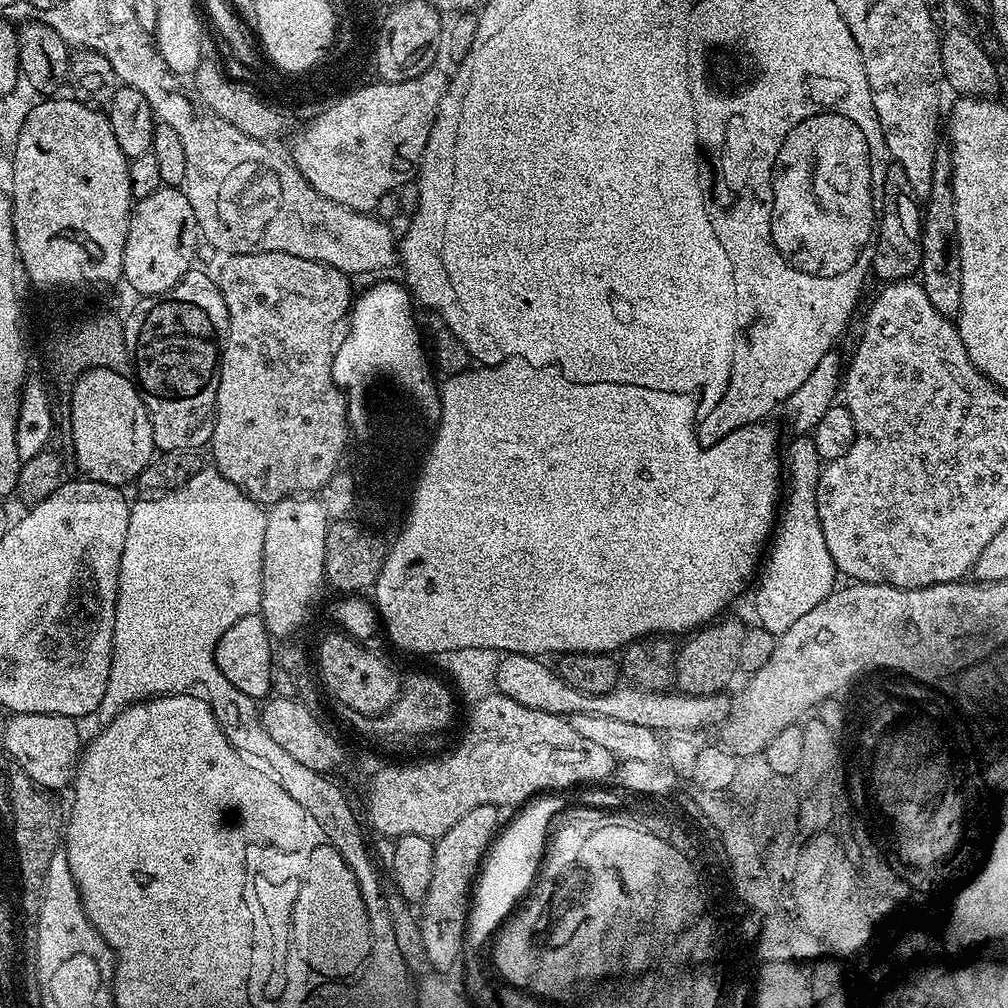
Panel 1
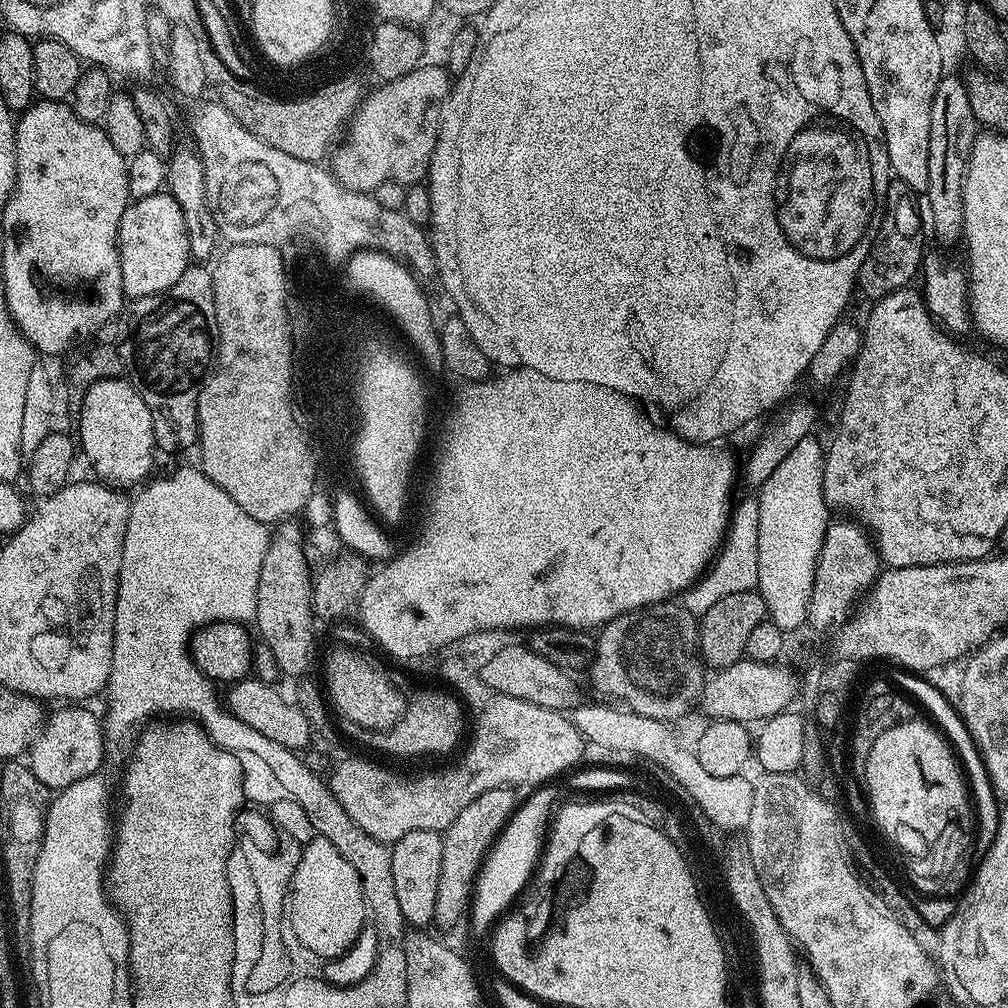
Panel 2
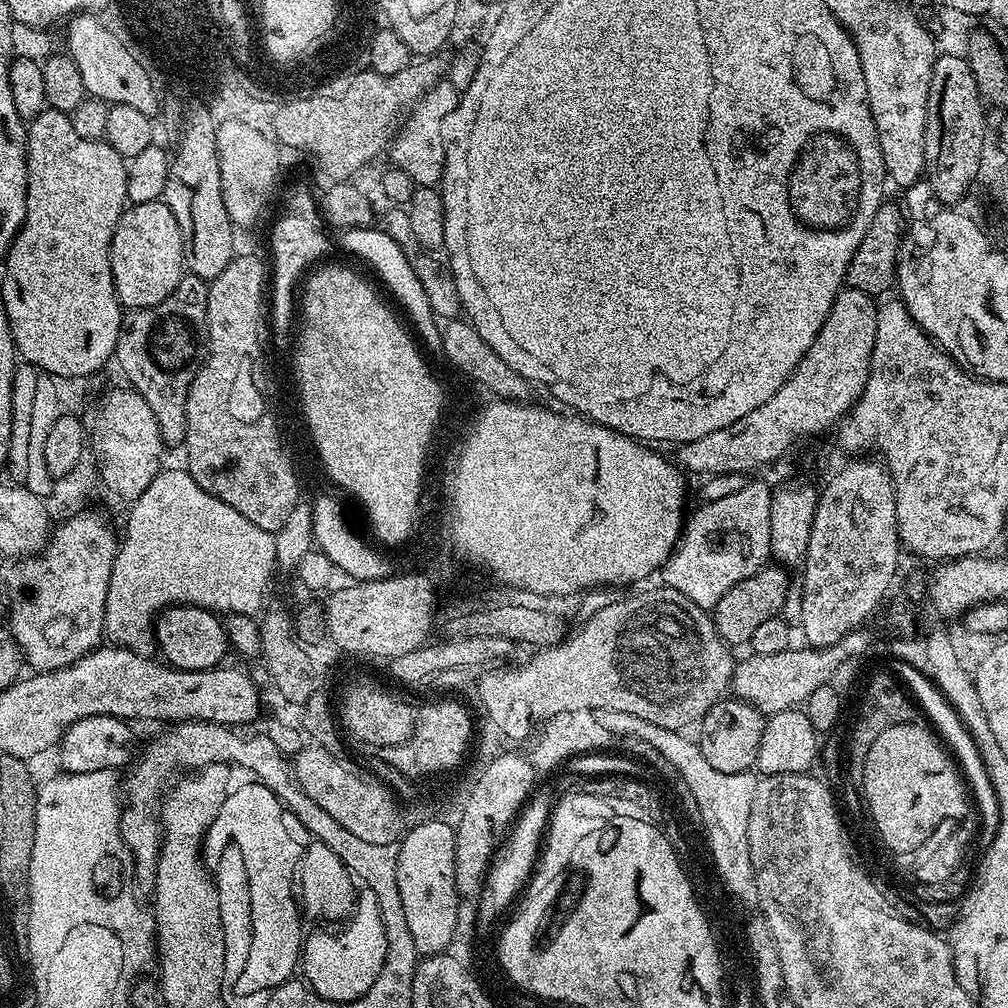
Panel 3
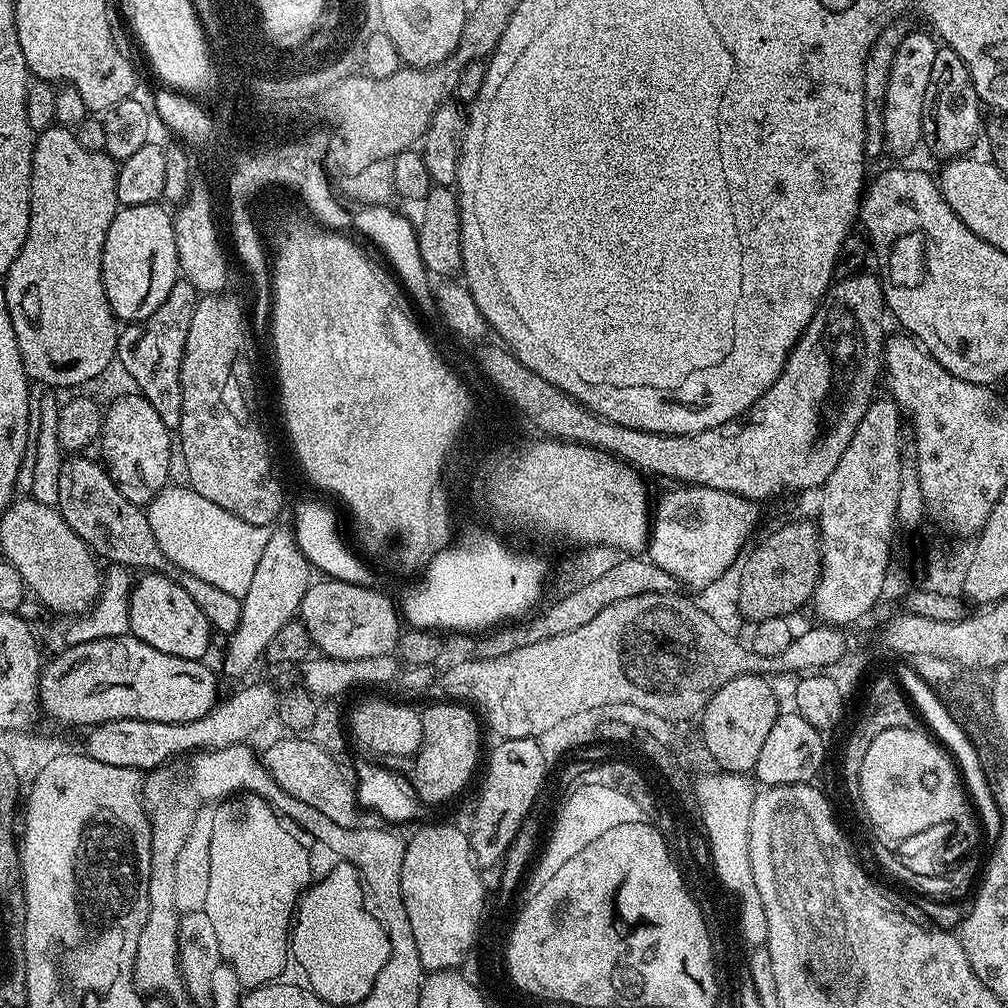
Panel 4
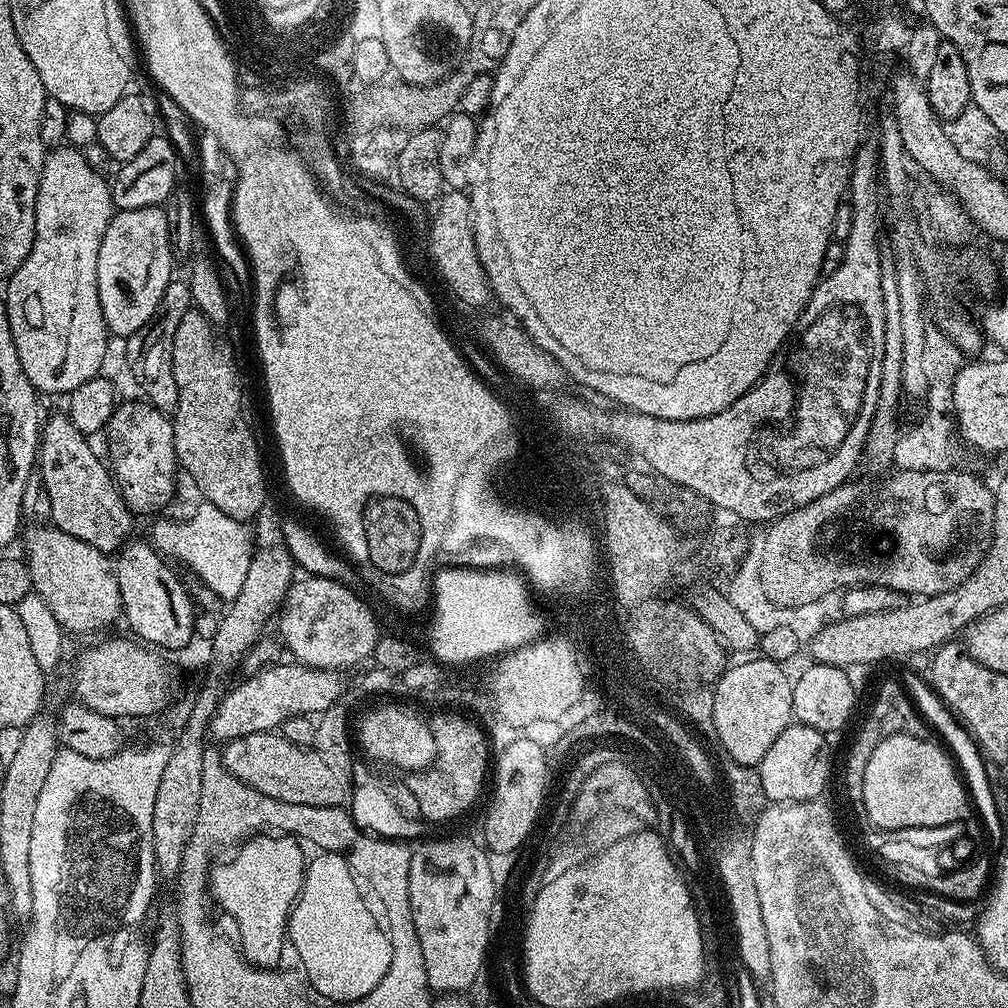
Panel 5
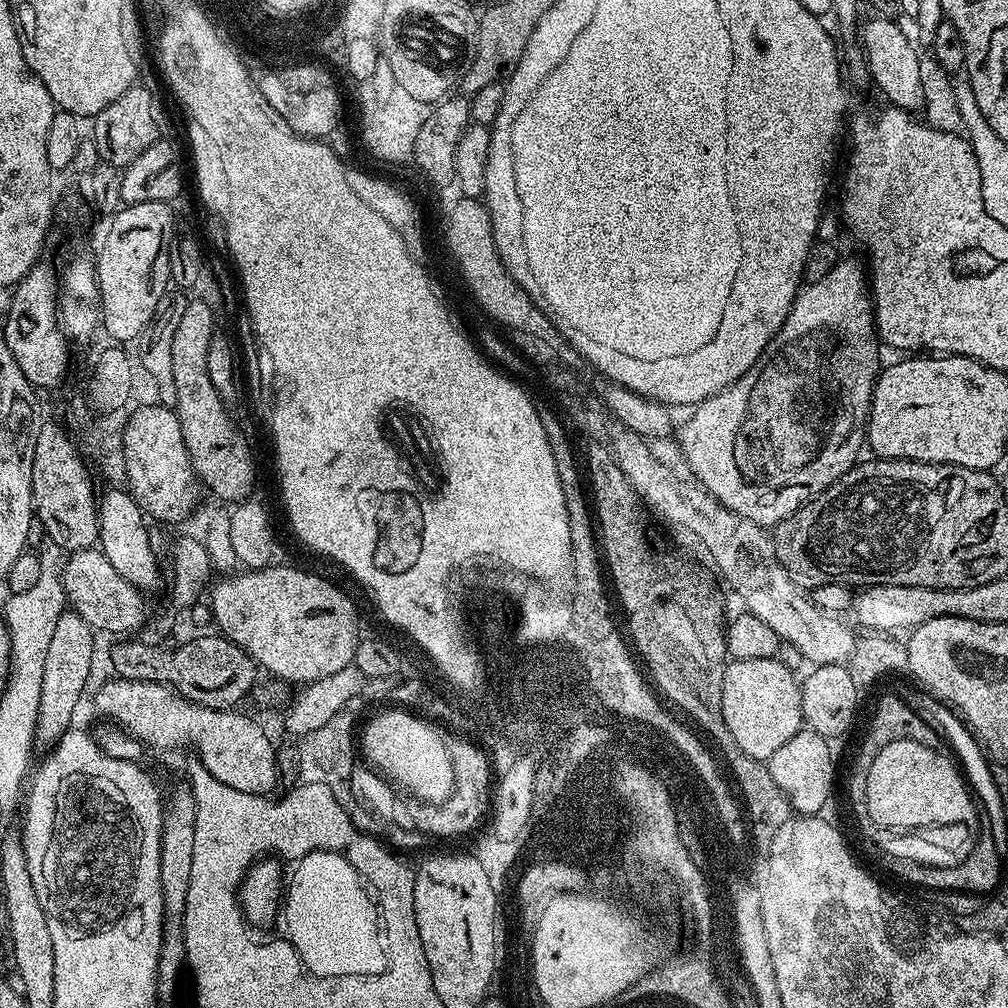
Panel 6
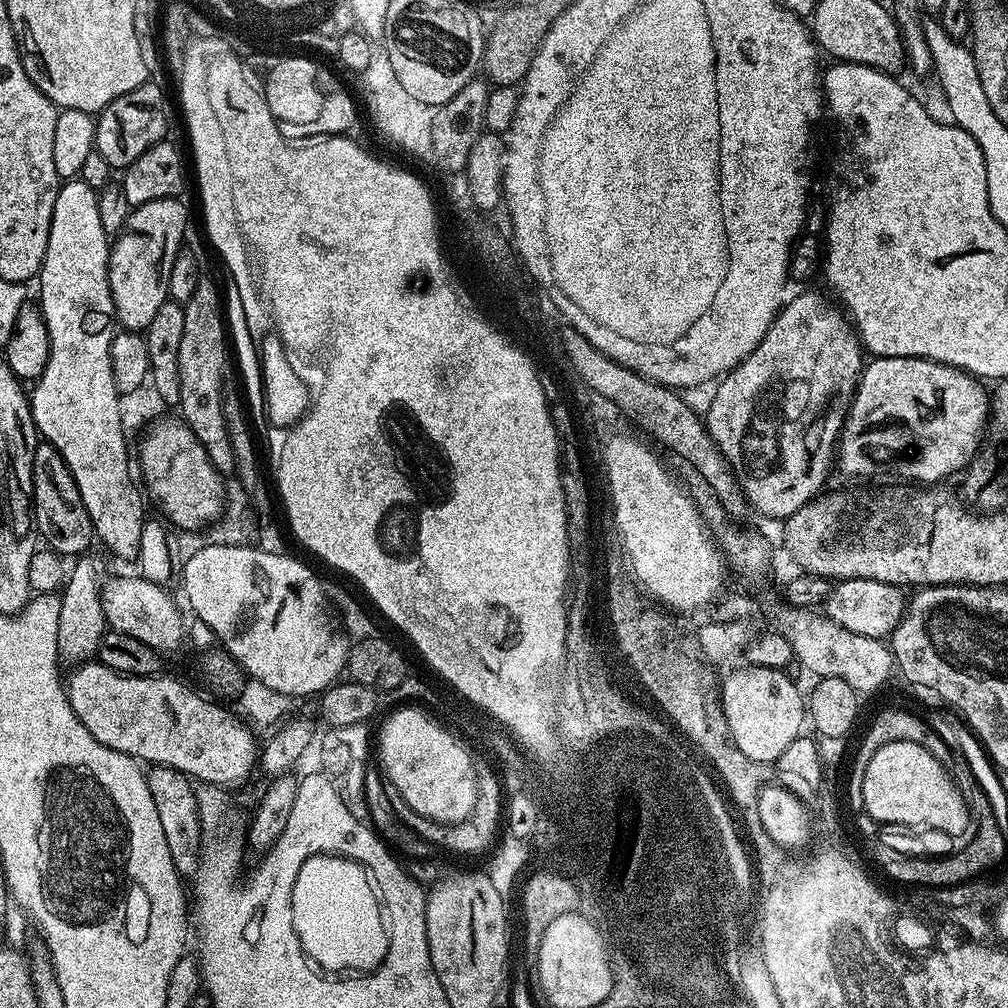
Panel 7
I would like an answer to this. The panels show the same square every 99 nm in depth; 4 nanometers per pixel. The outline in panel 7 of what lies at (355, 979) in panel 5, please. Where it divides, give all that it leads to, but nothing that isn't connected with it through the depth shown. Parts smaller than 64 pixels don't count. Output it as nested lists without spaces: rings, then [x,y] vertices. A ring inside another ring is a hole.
[[[320,855],[306,858],[306,862],[302,862],[302,870],[298,870],[298,878],[294,878],[292,917],[304,954],[313,965],[332,974],[367,974],[373,968],[379,968],[380,952],[384,952],[386,938],[380,931],[371,892],[368,891],[360,870],[352,868],[352,864],[344,864],[340,860],[324,860]]]

